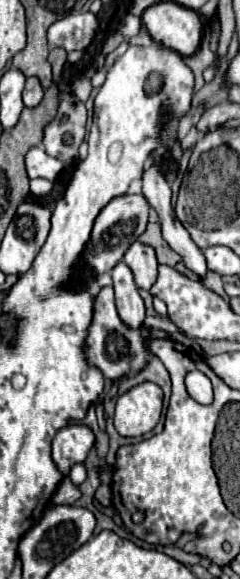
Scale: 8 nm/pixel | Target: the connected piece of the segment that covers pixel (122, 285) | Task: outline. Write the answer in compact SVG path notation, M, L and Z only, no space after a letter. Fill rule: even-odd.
M119 262L113 268L113 288L115 288L115 304L119 310L119 318L131 326L131 330L143 326L145 320L145 306L139 290L133 282L133 274L125 262Z

